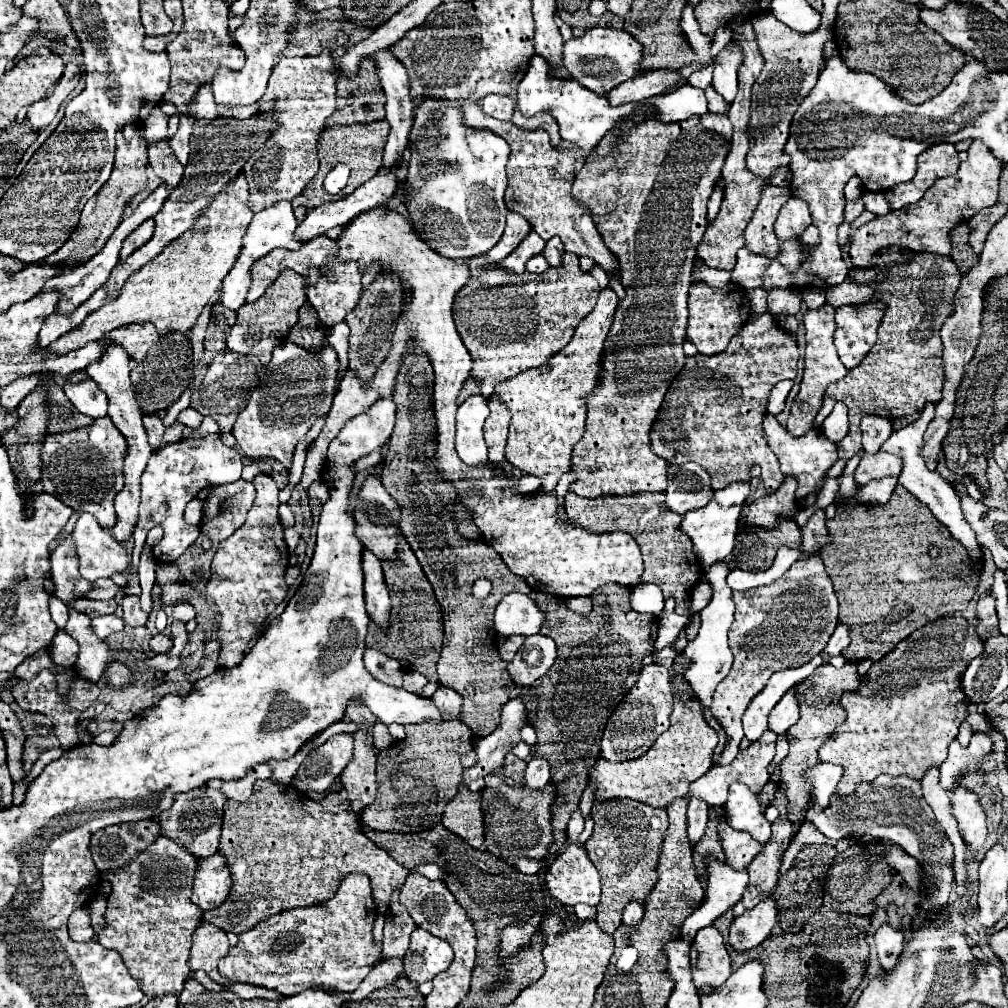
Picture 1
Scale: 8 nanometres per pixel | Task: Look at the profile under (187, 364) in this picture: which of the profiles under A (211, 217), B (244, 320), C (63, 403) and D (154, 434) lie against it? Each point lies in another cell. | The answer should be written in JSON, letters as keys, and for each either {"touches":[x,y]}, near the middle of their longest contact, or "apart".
{"A":{"touches":[174,330]},"B":"apart","C":"apart","D":{"touches":[152,414]}}

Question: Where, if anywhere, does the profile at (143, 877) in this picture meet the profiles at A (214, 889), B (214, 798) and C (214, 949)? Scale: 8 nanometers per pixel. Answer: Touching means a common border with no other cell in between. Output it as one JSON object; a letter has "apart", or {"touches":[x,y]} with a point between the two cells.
{"A":{"touches":[191,888]},"B":{"touches":[180,845]},"C":{"touches":[190,945]}}

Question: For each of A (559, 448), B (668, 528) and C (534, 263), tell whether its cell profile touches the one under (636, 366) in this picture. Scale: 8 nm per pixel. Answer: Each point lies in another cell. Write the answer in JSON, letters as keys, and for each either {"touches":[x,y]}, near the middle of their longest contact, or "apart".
{"A":{"touches":[595,385]},"B":{"touches":[613,494]},"C":"apart"}

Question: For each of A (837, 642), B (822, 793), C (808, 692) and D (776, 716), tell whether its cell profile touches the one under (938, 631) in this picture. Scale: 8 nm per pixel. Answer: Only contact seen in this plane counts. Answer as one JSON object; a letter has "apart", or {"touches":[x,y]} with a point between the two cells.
{"A":"apart","B":{"touches":[842,775]},"C":{"touches":[845,718]},"D":"apart"}

